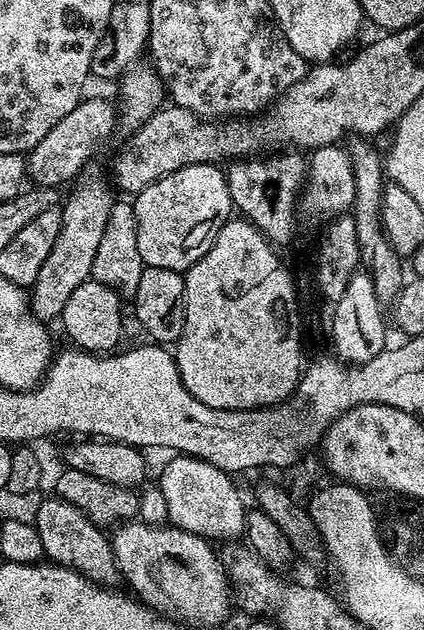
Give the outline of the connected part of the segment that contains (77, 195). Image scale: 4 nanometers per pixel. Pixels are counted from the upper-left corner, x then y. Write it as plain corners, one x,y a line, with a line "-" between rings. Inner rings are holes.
86,175
74,182
75,189
62,202
63,218
61,231
57,231
57,243
53,243
53,251
49,251
29,293
31,310
40,319
58,318
65,307
65,299
90,278
93,255
97,255
105,223
109,223
109,211
115,206
116,198
110,197
98,177

